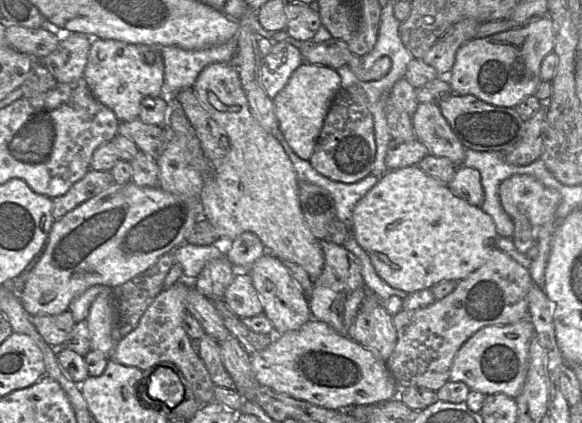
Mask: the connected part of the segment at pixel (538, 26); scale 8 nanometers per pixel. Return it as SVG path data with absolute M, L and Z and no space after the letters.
M545 16L521 27L465 42L456 51L453 67L445 78L452 94L474 95L494 106L514 108L535 93L541 81L541 63L554 46L554 25Z

